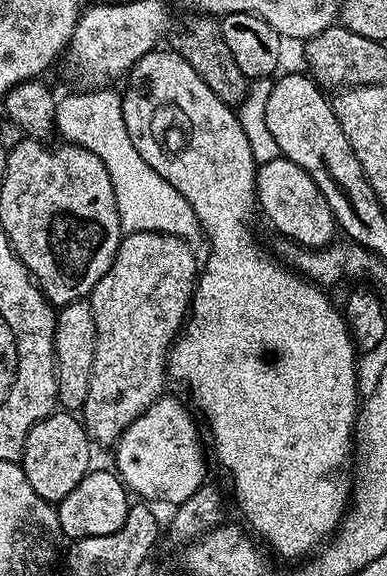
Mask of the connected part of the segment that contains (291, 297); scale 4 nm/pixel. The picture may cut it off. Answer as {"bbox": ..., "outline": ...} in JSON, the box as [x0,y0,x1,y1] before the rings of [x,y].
{"bbox":[122,47,360,559],"outline":[[[159,47],[153,49],[151,53],[148,55],[144,55],[134,64],[133,69],[130,70],[128,74],[128,82],[130,81],[130,86],[127,89],[124,89],[122,93],[122,110],[124,111],[124,124],[128,129],[128,135],[131,136],[132,143],[135,144],[136,151],[140,151],[140,159],[144,159],[144,163],[148,163],[148,167],[152,167],[156,171],[156,175],[160,175],[164,179],[168,179],[168,183],[172,183],[172,187],[176,187],[176,191],[180,191],[180,195],[184,195],[184,199],[188,199],[188,203],[192,207],[192,211],[196,211],[196,219],[198,220],[198,224],[200,226],[201,232],[204,234],[204,237],[207,237],[210,240],[210,254],[207,255],[206,261],[204,257],[204,264],[201,266],[200,272],[196,278],[196,284],[194,286],[194,296],[190,299],[190,308],[188,310],[188,316],[178,334],[177,337],[174,338],[173,345],[170,346],[168,350],[168,377],[171,382],[179,381],[180,384],[183,385],[184,388],[190,392],[189,400],[192,402],[194,400],[193,408],[197,410],[199,414],[200,412],[206,416],[206,425],[210,428],[210,441],[208,437],[208,445],[212,450],[212,457],[218,460],[218,465],[223,469],[224,472],[227,473],[228,476],[234,480],[234,501],[238,504],[238,509],[242,512],[242,517],[247,521],[245,524],[248,526],[249,532],[253,534],[255,538],[264,540],[270,544],[269,552],[273,554],[275,553],[278,557],[302,557],[298,559],[306,559],[311,556],[333,534],[334,530],[338,528],[340,522],[342,522],[342,516],[346,514],[346,510],[352,500],[352,485],[348,480],[347,474],[346,477],[342,474],[342,468],[345,467],[346,464],[349,466],[352,461],[352,442],[354,440],[354,431],[356,428],[356,422],[358,419],[358,410],[360,408],[360,398],[357,391],[357,367],[358,363],[356,360],[356,346],[354,344],[353,337],[350,336],[350,326],[347,325],[346,319],[341,308],[338,309],[336,306],[330,302],[330,297],[325,288],[319,284],[315,284],[311,280],[307,280],[299,272],[295,272],[294,269],[287,267],[277,256],[269,257],[268,254],[265,253],[264,250],[258,246],[258,241],[254,238],[254,229],[250,226],[250,220],[253,219],[254,213],[256,217],[256,194],[254,191],[254,174],[256,172],[256,162],[254,160],[254,156],[252,155],[252,147],[248,143],[248,135],[244,135],[244,127],[240,127],[240,123],[238,122],[238,114],[235,112],[233,108],[229,105],[225,105],[225,103],[216,96],[216,94],[212,91],[212,87],[208,87],[208,83],[204,83],[204,79],[200,79],[200,75],[196,71],[196,67],[192,67],[192,63],[190,62],[189,56],[183,55],[181,57],[178,53],[173,53],[170,49],[165,49],[165,47]]]}

